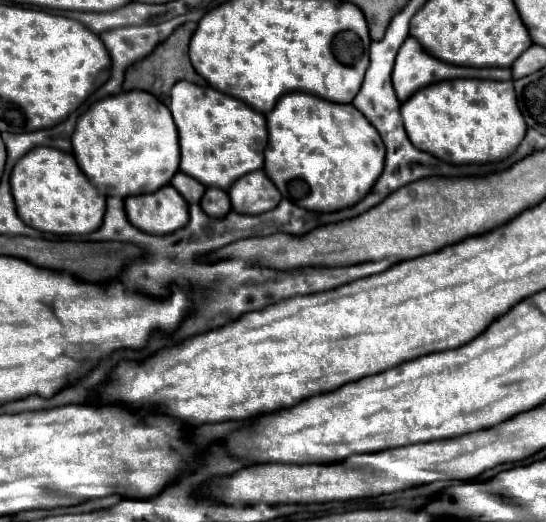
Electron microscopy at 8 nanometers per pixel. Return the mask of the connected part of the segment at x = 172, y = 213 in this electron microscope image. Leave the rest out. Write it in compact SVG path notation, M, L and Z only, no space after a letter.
M172 186L150 196L130 196L124 204L130 224L152 236L168 236L188 224L188 204Z

